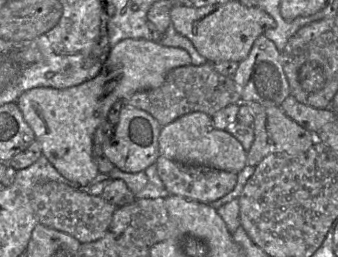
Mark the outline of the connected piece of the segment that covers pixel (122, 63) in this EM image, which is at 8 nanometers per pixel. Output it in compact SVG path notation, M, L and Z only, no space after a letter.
M127 39L108 54L98 72L89 80L65 89L33 88L21 94L16 103L34 132L35 141L39 142L42 155L64 178L80 185L87 185L99 173L92 156L93 136L97 127L108 121L107 116L112 105L138 91L158 88L172 69L191 64L191 57L184 49L166 47L153 40Z

